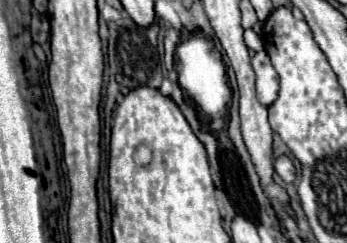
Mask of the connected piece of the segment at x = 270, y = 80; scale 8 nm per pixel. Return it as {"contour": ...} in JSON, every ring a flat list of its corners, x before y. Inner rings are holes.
{"contour":[[258,51,252,57,252,69,256,73,256,93,260,103,264,103,268,107,268,103,272,103,272,99,276,99,276,91,278,91,278,75,266,55,266,51]]}

